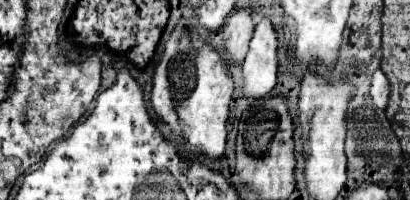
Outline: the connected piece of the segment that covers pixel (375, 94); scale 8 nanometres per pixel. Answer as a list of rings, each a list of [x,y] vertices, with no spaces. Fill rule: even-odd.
[[[377,70],[373,74],[373,84],[371,84],[371,98],[375,102],[377,108],[385,110],[387,102],[389,102],[389,80],[383,74],[383,70]]]

